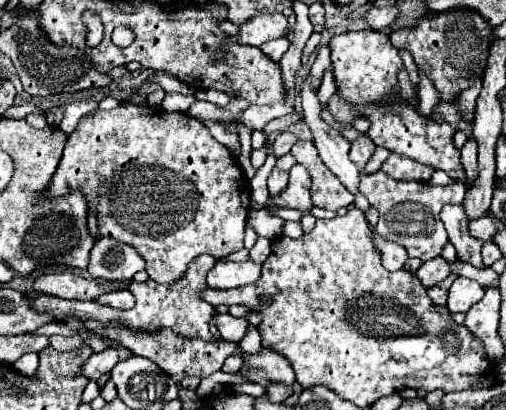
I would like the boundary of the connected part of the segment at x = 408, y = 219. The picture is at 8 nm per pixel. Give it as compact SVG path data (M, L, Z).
M362 134L358 136L350 146L350 160L360 170L360 192L368 198L370 206L374 206L380 212L376 232L378 236L396 242L408 250L410 258L420 258L422 262L436 258L444 244L448 242L444 224L440 220L440 210L444 204L462 204L466 196L464 184L450 184L450 186L430 186L428 182L406 182L406 180L394 180L382 170L374 174L364 174L364 168L372 156L376 146L372 140Z

